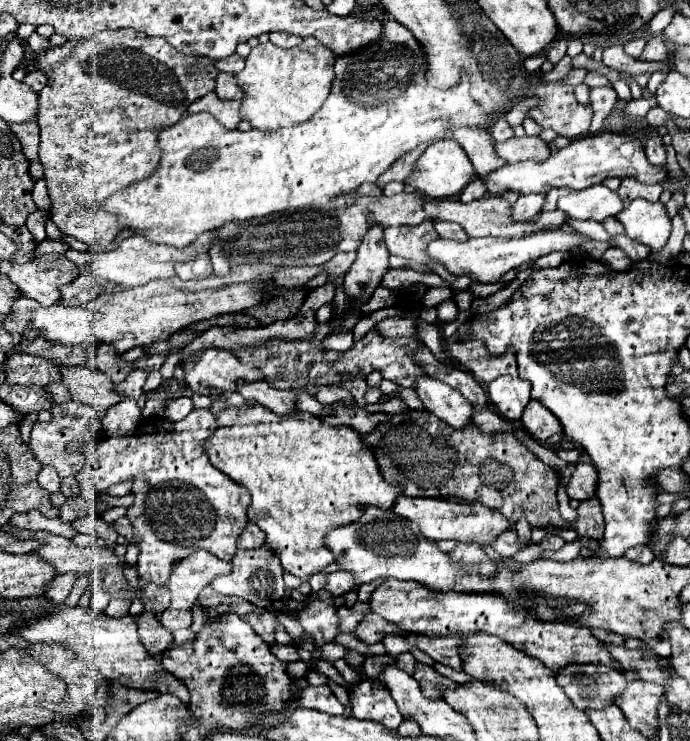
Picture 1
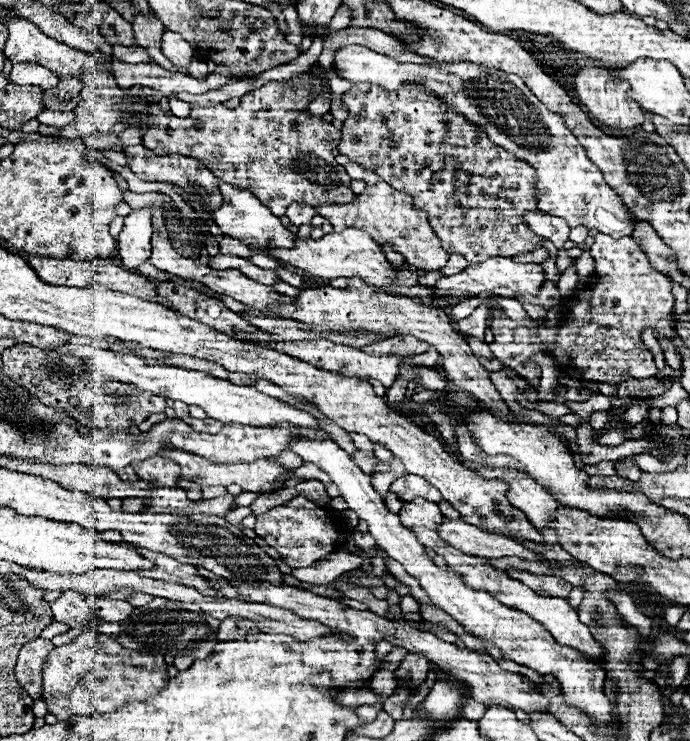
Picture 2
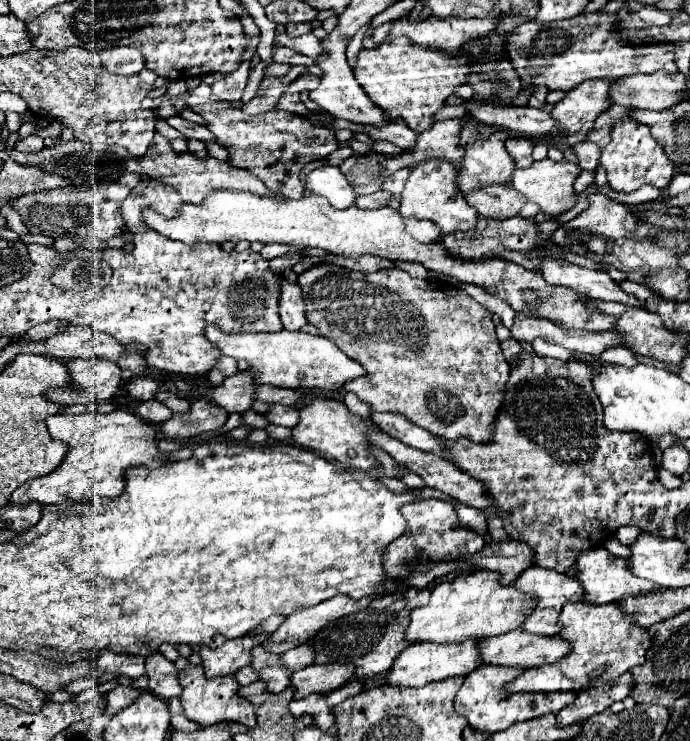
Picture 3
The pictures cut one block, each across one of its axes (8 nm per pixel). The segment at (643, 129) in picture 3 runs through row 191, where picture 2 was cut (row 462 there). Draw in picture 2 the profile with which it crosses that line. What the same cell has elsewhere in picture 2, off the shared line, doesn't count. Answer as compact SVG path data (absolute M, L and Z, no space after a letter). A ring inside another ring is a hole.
M624 458L624 460L618 460L618 462L616 462L616 474L618 474L620 478L628 478L628 480L636 482L636 480L640 478L642 470L640 470L630 458Z

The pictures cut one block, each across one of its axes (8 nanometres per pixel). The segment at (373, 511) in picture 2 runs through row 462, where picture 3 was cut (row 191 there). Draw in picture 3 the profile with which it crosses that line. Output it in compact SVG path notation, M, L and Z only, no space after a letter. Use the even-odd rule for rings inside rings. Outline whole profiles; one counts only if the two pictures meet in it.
M320 166L308 172L306 188L312 190L312 194L326 196L334 208L350 208L358 196L338 166Z

